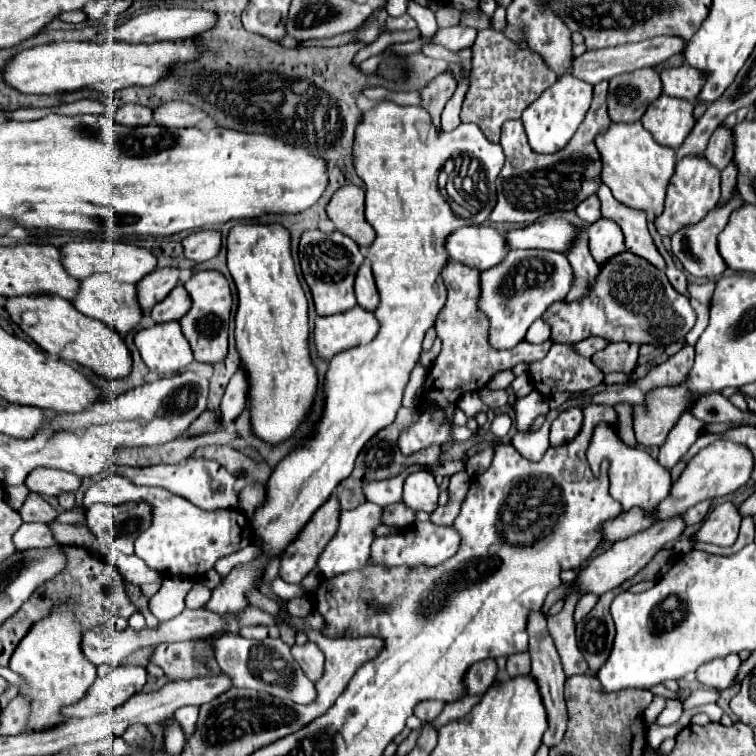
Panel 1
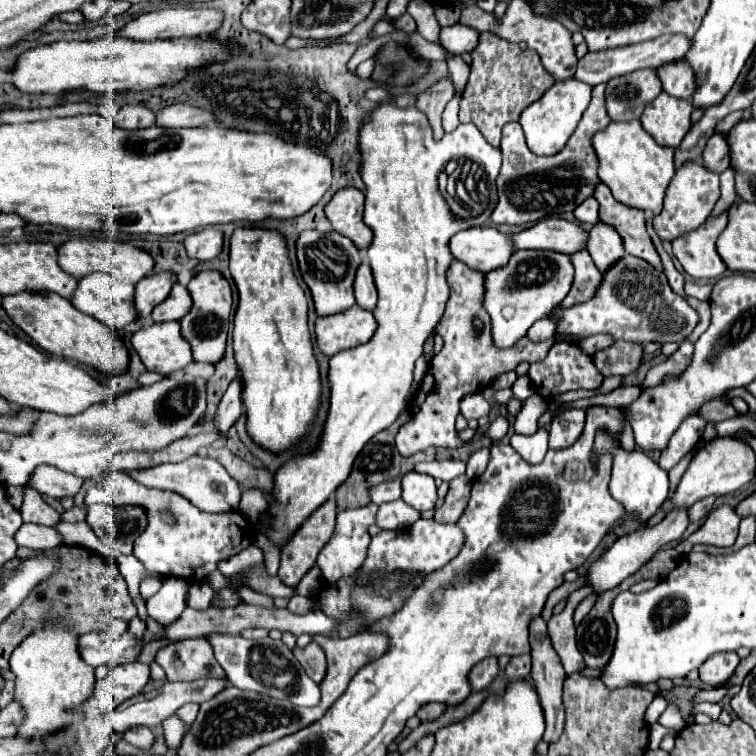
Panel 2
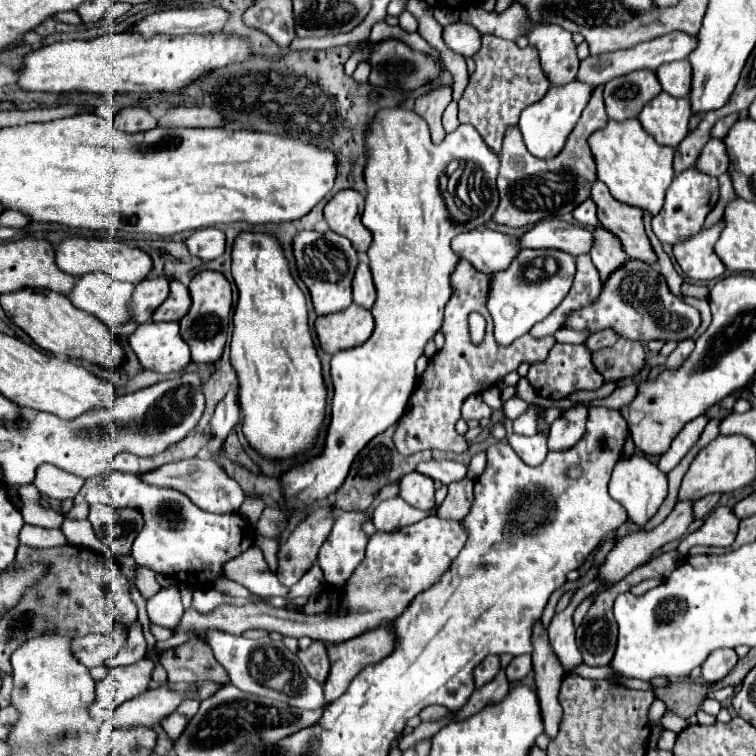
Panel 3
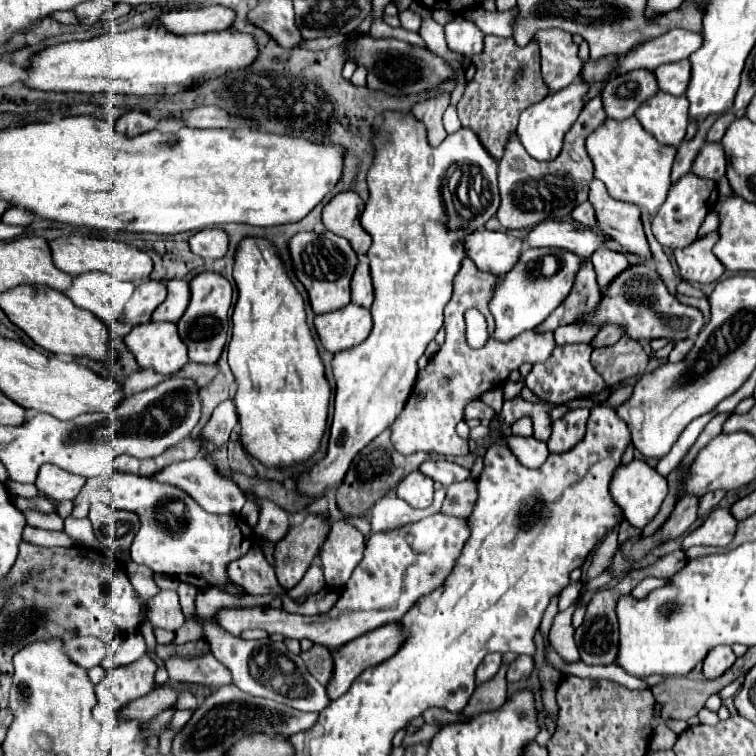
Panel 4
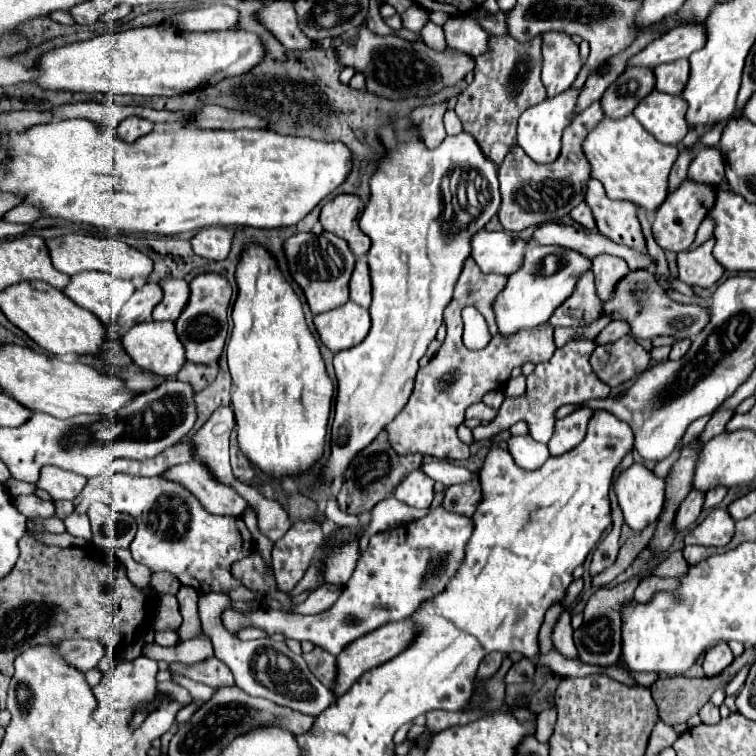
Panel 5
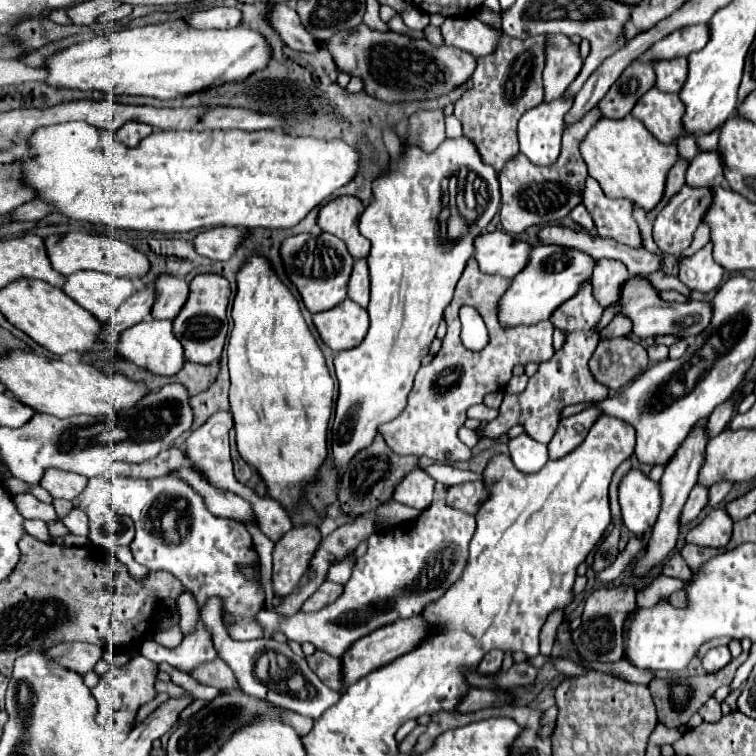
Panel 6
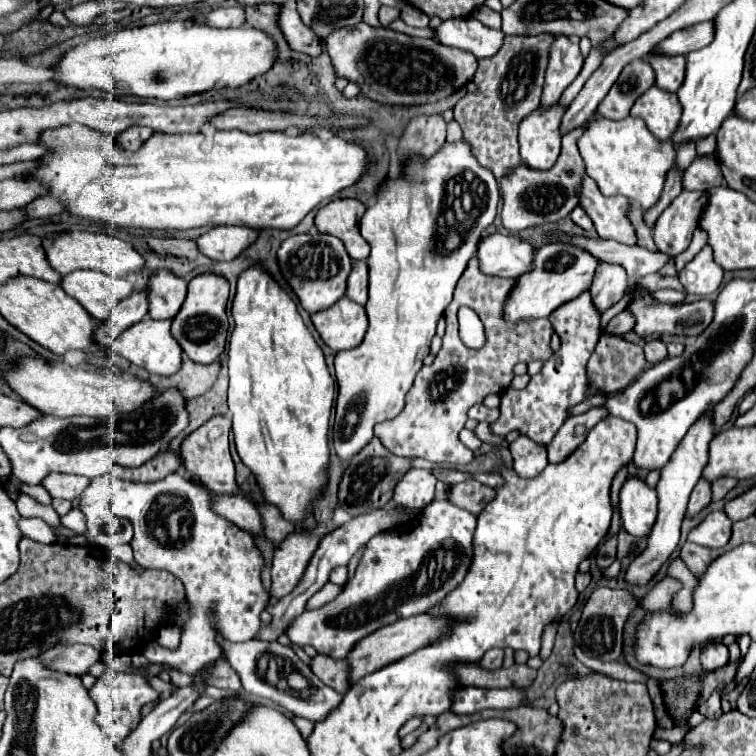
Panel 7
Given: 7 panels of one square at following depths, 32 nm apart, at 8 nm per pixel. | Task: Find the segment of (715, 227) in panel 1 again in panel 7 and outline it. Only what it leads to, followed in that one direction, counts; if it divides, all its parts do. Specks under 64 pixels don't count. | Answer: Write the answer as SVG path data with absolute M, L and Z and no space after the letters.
M704 246L680 272L680 284L684 286L686 294L710 296L720 288L722 274L724 270L712 258L712 248Z

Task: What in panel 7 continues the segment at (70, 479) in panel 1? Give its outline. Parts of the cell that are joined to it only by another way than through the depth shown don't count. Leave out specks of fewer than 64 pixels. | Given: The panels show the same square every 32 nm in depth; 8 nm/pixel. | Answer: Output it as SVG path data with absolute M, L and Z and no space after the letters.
M52 474L46 476L44 480L44 488L50 492L52 498L62 498L62 500L74 500L78 498L84 488L90 484L88 478L82 476L60 476L60 474Z

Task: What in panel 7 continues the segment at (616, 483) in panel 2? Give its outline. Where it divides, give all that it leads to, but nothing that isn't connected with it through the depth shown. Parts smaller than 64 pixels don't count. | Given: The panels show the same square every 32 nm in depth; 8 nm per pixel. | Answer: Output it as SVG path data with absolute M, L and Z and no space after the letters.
M628 478L620 490L620 518L628 534L646 538L656 522L658 496L638 478Z

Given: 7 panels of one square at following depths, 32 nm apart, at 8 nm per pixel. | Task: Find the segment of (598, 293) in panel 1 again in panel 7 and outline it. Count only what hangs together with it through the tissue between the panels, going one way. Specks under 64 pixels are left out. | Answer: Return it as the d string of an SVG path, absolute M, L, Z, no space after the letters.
M640 290L638 292L640 298L628 308L634 312L636 316L636 334L638 336L650 336L650 334L680 334L680 336L698 336L700 332L704 332L712 318L714 318L714 302L712 300L700 300L700 302L692 302L692 304L660 304L652 298L648 298L648 292Z

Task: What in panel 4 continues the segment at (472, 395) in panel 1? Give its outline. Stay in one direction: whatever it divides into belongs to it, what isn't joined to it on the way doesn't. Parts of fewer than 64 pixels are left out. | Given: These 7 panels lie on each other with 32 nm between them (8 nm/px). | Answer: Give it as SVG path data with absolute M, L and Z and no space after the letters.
M476 400L474 404L468 404L468 408L464 410L464 418L470 420L470 418L478 418L478 420L492 420L496 416L496 412L486 406L482 400Z

